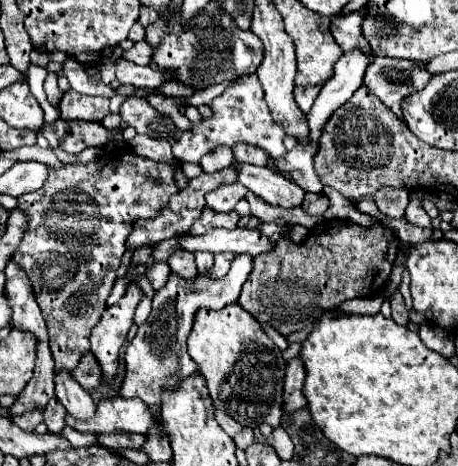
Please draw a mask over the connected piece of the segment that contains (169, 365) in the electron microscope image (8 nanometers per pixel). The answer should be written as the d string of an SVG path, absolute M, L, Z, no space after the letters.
M235 255L227 277L221 281L207 281L205 277L185 281L183 277L171 273L167 285L159 289L153 297L153 311L149 319L139 327L137 335L125 351L125 377L117 395L123 399L139 397L149 407L159 407L163 393L175 391L181 379L187 379L197 373L199 365L187 353L187 337L197 309L221 309L229 303L235 303L239 299L241 285L247 281L251 269L251 255Z

